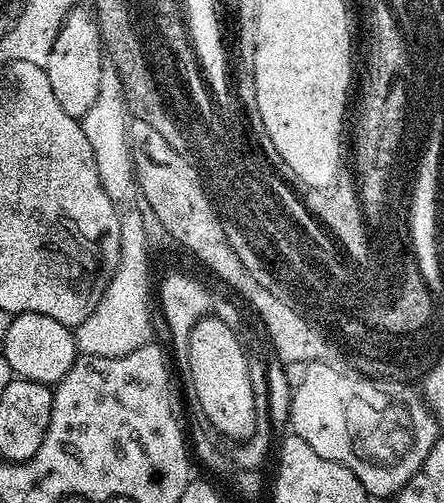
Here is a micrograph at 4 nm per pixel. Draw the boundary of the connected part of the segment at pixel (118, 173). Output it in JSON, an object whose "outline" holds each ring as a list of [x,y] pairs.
{"outline":[[[104,68],[101,72],[101,92],[97,92],[93,108],[89,108],[89,112],[81,121],[85,137],[93,147],[93,160],[97,160],[97,176],[101,176],[101,188],[105,188],[105,196],[109,196],[109,200],[116,204],[129,201],[130,190],[136,185],[135,165],[131,159],[131,145],[127,139],[129,113],[126,98],[115,69]]]}

